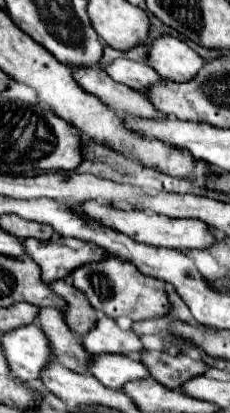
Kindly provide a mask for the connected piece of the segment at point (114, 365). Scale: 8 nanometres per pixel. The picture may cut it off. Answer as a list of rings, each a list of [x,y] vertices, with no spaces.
[[[97,355],[89,363],[89,373],[93,373],[105,387],[121,389],[129,381],[147,379],[147,367],[129,355]]]

